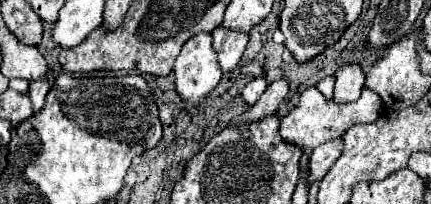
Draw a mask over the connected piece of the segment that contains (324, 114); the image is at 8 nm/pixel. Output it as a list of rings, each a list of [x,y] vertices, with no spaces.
[[[305,88],[301,92],[301,100],[299,100],[297,108],[293,112],[289,112],[285,118],[281,118],[281,130],[279,132],[281,132],[283,140],[293,142],[299,148],[311,148],[313,150],[319,144],[343,138],[345,132],[355,124],[375,122],[384,111],[381,98],[377,94],[373,94],[371,90],[365,90],[365,88],[363,88],[361,98],[357,102],[349,102],[349,104],[339,104],[335,100],[327,100],[319,90]]]

